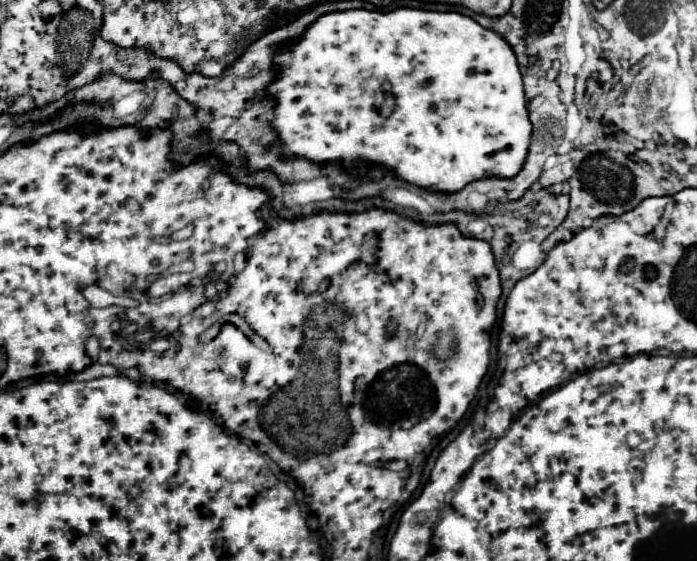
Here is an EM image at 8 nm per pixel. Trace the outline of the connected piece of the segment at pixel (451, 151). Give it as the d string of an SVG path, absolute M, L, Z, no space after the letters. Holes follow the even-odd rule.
M396 8L392 12L348 10L348 12L324 14L304 32L302 40L298 40L288 50L280 50L274 56L274 70L278 72L278 76L276 76L276 82L268 88L268 96L274 96L276 100L272 126L278 132L278 138L282 142L282 154L288 158L302 156L318 164L324 164L328 160L342 160L344 166L350 166L360 160L378 162L394 170L398 178L422 188L438 190L438 192L456 192L464 188L468 182L484 178L484 176L500 176L500 178L516 176L526 160L532 124L528 120L524 84L522 84L522 74L518 70L516 56L502 36L498 36L490 28L482 28L476 20L462 16L458 12L426 12L416 8ZM384 82L392 84L392 94L396 96L396 108L392 110L388 118L380 116L380 104L384 102L384 96L386 96L382 88Z

